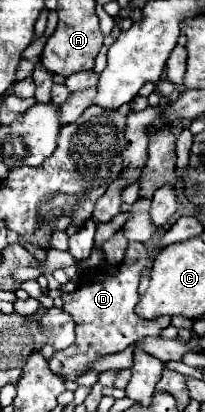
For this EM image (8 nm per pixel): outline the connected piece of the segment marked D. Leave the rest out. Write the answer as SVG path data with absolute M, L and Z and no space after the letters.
M129 241L123 263L117 265L117 273L111 273L105 267L83 269L79 279L85 281L85 287L77 287L75 291L61 295L63 311L67 311L75 321L75 343L63 351L55 351L55 355L49 359L49 367L55 375L65 381L75 381L85 371L85 367L95 363L99 357L119 353L149 335L155 337L171 323L169 315L145 321L135 313L135 305L139 303L139 279L149 261L151 259L145 245Z

